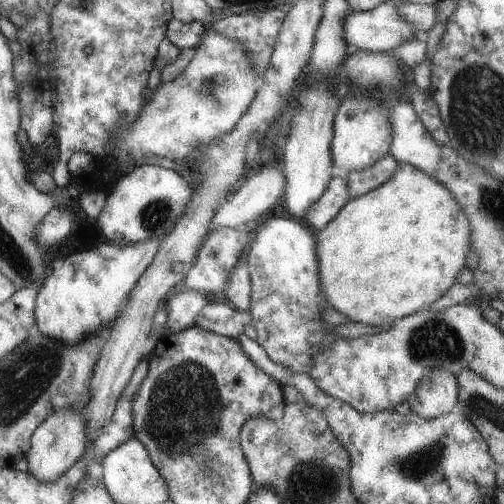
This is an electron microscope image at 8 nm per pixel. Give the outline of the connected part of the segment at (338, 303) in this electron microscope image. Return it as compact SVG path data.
M404 163L383 185L350 199L314 237L321 291L329 306L352 322L383 328L444 296L472 251L470 221L452 193Z

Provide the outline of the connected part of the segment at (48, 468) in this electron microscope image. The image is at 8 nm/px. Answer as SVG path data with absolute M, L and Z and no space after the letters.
M62 409L53 412L32 433L27 452L28 472L40 482L53 483L84 454L88 439L87 421L83 419L83 410Z

